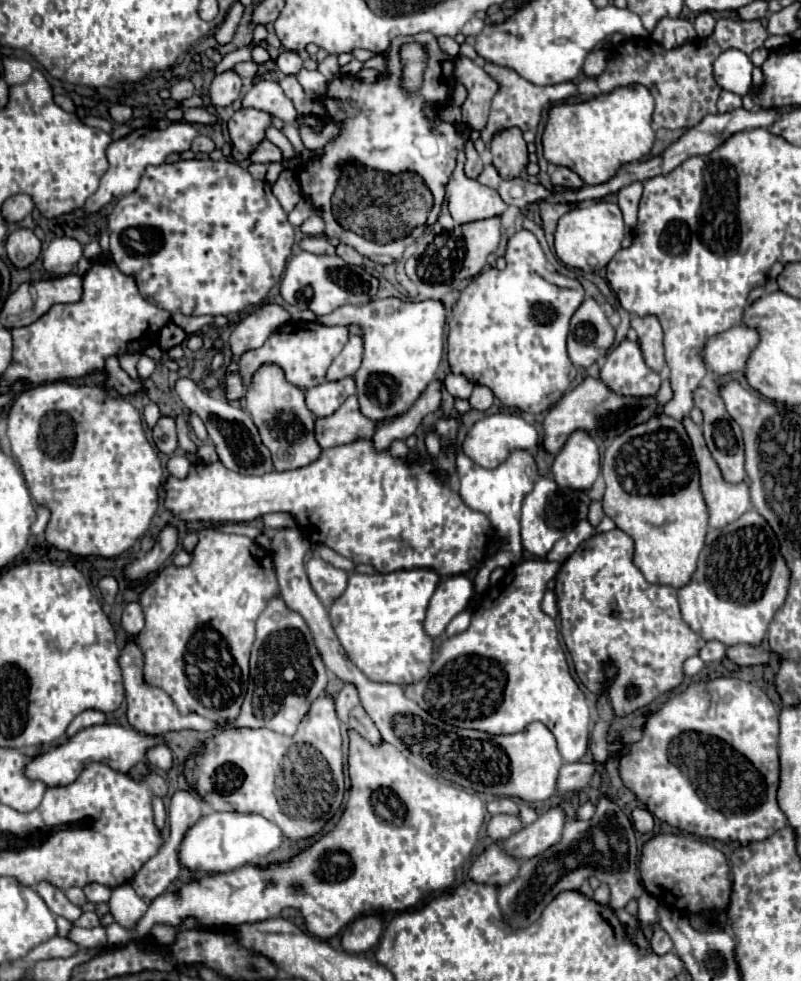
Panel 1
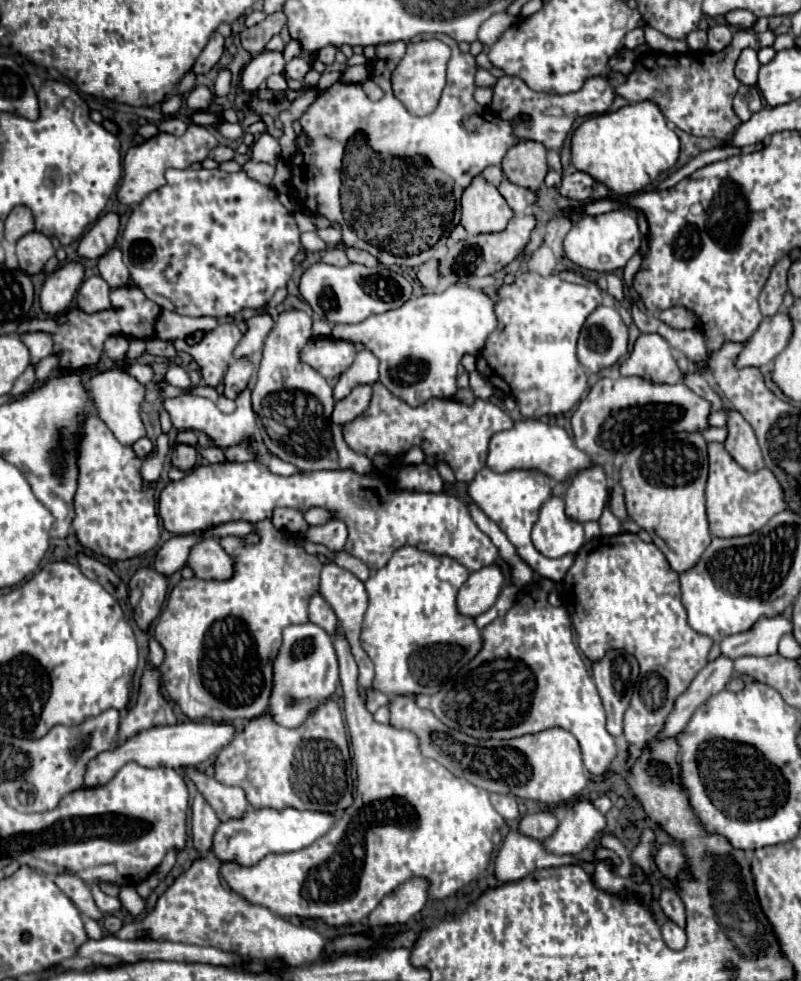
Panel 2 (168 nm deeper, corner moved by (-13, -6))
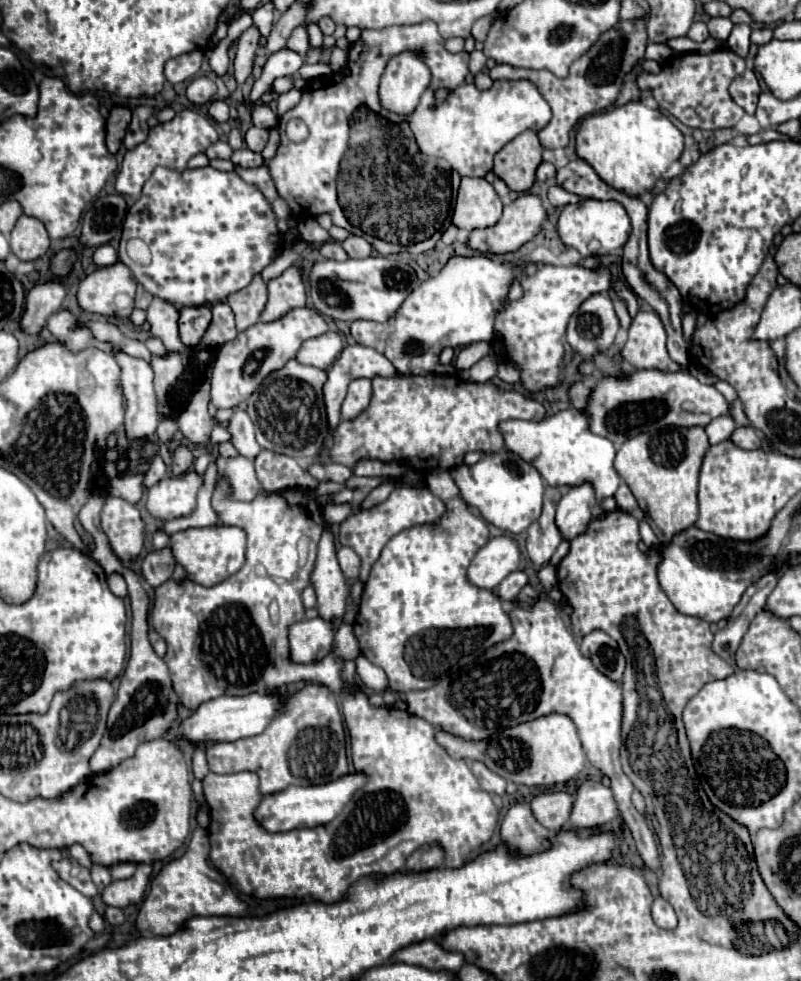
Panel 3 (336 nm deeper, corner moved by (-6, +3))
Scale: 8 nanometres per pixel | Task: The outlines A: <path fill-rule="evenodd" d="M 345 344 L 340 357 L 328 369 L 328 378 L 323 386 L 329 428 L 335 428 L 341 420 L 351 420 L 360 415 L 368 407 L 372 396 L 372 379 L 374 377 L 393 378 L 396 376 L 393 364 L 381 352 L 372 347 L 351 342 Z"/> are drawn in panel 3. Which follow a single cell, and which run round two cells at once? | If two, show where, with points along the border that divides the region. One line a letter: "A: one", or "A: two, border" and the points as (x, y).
A: two, border (371, 380), (367, 377), (358, 377), (347, 386), (347, 391), (339, 409), (341, 419)

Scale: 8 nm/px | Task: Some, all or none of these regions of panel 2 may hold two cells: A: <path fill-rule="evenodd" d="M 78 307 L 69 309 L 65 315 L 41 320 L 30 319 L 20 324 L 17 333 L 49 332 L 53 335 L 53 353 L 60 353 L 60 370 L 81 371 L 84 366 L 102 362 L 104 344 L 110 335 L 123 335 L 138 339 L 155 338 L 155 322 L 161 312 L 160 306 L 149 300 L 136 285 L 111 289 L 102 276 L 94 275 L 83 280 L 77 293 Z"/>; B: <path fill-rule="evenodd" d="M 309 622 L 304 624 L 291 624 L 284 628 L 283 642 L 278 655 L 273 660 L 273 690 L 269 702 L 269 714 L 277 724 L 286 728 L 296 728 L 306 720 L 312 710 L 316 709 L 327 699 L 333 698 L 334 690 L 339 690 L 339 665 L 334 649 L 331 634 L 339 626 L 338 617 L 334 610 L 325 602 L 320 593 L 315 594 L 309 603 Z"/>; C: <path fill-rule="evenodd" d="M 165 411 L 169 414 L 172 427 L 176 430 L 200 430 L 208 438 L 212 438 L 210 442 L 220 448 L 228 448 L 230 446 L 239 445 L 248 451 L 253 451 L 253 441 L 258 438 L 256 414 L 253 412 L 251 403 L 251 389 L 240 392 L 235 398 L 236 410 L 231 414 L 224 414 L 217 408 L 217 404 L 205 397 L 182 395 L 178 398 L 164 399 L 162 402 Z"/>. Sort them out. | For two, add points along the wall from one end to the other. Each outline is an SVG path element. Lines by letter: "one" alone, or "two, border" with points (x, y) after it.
A: two, border (111, 289), (109, 295), (111, 307), (109, 309), (87, 313), (78, 307)
B: two, border (309, 622), (312, 621), (319, 625), (330, 635)
C: one

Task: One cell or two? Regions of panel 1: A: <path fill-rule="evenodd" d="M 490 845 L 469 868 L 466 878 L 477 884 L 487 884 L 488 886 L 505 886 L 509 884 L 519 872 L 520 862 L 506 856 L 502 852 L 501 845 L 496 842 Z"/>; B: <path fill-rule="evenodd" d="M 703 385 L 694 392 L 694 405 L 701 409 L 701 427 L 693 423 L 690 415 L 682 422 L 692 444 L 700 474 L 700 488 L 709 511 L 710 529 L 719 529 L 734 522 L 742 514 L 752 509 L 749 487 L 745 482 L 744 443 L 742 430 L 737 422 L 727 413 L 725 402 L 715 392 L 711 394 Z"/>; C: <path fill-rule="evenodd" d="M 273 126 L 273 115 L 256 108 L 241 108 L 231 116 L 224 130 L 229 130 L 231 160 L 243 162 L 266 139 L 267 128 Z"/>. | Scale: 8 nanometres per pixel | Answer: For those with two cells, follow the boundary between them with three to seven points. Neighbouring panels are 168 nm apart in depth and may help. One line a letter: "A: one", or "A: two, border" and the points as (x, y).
A: one
B: two, border (700, 427), (706, 448), (716, 463), (722, 478), (730, 483), (744, 481)
C: one

